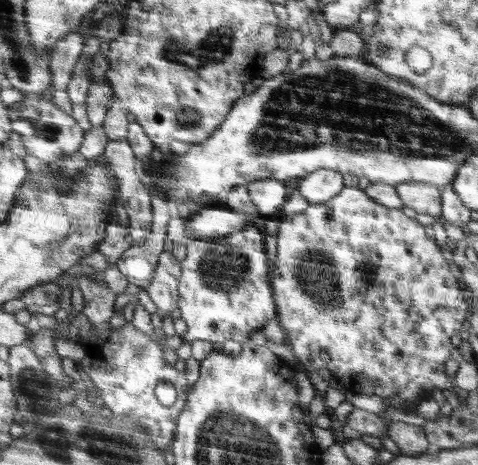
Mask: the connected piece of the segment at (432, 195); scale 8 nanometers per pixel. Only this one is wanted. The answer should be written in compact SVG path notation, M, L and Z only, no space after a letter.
M412 180L397 184L395 189L403 207L410 208L418 214L430 215L435 220L436 216L440 216L440 192L438 192L438 186Z

